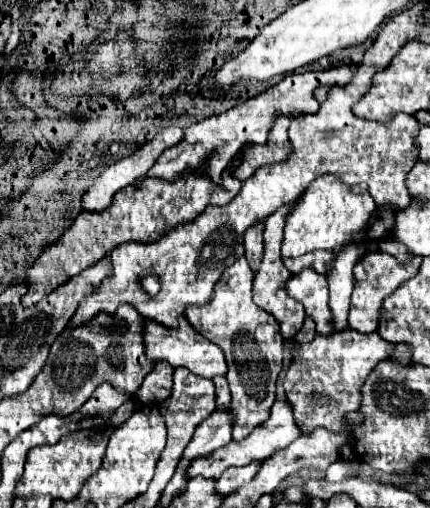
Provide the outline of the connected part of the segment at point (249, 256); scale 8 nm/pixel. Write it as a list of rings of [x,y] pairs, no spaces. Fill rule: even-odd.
[[[257,221],[243,235],[245,259],[249,261],[249,267],[253,269],[253,273],[257,273],[257,269],[261,265],[261,255],[263,255],[263,229],[265,229],[265,223],[263,221]]]

